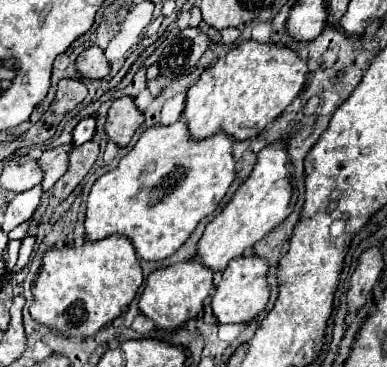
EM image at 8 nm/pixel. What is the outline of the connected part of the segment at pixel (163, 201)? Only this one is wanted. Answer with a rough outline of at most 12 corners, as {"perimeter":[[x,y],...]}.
{"perimeter":[[146,128],[94,182],[86,238],[172,256],[234,182],[234,138]]}

